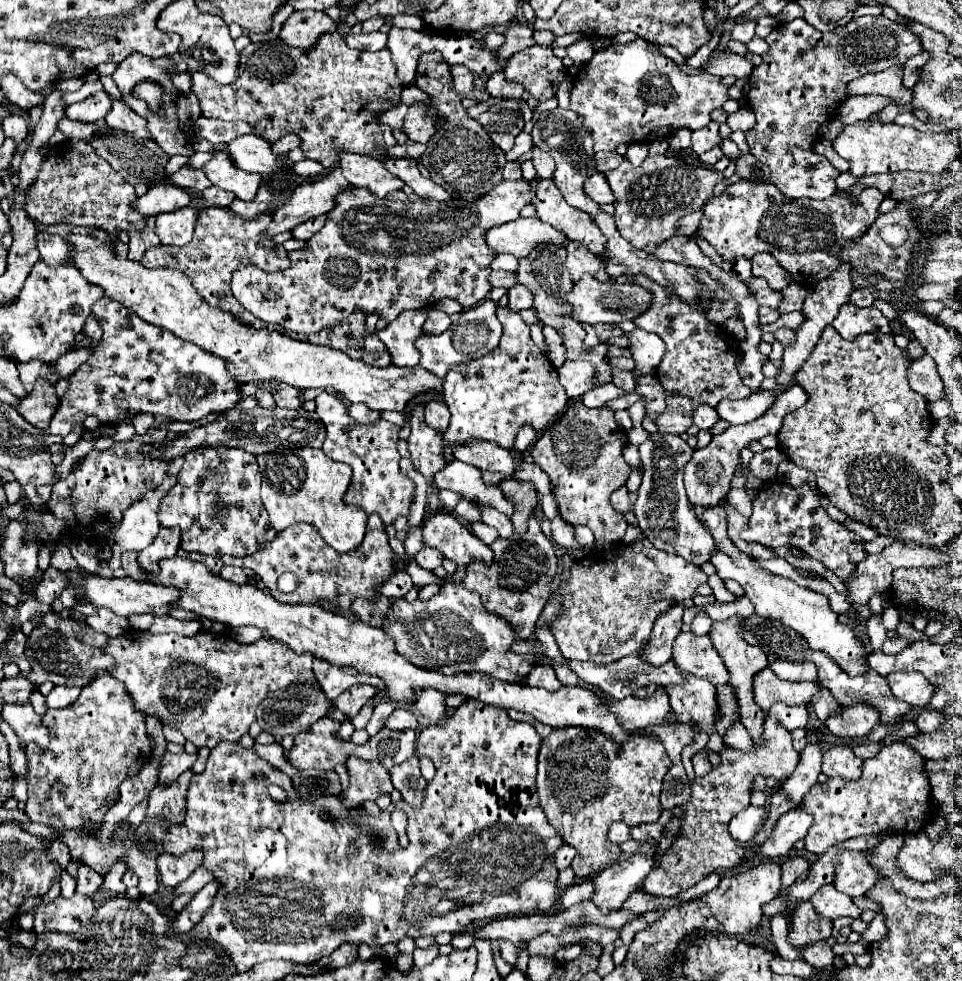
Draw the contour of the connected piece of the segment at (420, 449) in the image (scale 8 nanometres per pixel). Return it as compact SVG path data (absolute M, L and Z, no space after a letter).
M414 408L410 414L410 430L412 434L408 436L408 450L410 450L410 460L414 468L426 478L428 486L432 486L434 474L444 468L444 460L440 460L440 440L442 436L434 430L430 430L424 422L424 408Z

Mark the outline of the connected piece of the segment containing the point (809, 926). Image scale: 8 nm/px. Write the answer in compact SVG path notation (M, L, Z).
M808 900L808 902L800 902L792 916L788 942L792 948L800 950L820 940L828 940L830 932L832 932L832 920L818 916L818 912L812 908L812 902Z

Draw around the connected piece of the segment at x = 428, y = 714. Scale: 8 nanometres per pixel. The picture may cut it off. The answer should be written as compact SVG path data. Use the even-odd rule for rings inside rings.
M414 688L416 696L416 710L430 720L430 724L438 724L446 718L446 704L444 704L444 694L438 690L430 688Z

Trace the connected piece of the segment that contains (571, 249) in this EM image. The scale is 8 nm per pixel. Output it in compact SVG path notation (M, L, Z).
M570 242L570 244L566 246L566 250L568 250L566 268L570 270L572 280L580 280L582 274L592 274L592 276L596 276L596 280L600 280L600 282L612 280L612 278L606 274L606 270L604 270L604 262L602 262L598 256L594 256L592 252L588 252L588 248Z

